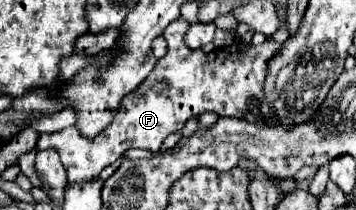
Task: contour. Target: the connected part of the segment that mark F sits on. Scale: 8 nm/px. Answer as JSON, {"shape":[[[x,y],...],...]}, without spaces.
{"shape":[[[178,18],[164,30],[162,36],[168,42],[168,54],[158,60],[156,68],[136,90],[122,98],[114,122],[94,140],[82,136],[74,126],[40,136],[36,148],[54,148],[60,154],[70,184],[82,184],[90,178],[98,178],[106,166],[116,162],[120,154],[130,148],[158,152],[166,136],[180,132],[190,118],[198,118],[202,112],[244,118],[250,112],[252,100],[258,100],[262,118],[276,118],[274,106],[266,100],[264,82],[268,78],[268,62],[282,50],[282,44],[272,40],[266,40],[260,46],[234,42],[226,48],[216,48],[206,54],[202,50],[186,48],[182,42],[186,24],[188,22],[184,18]]]}

